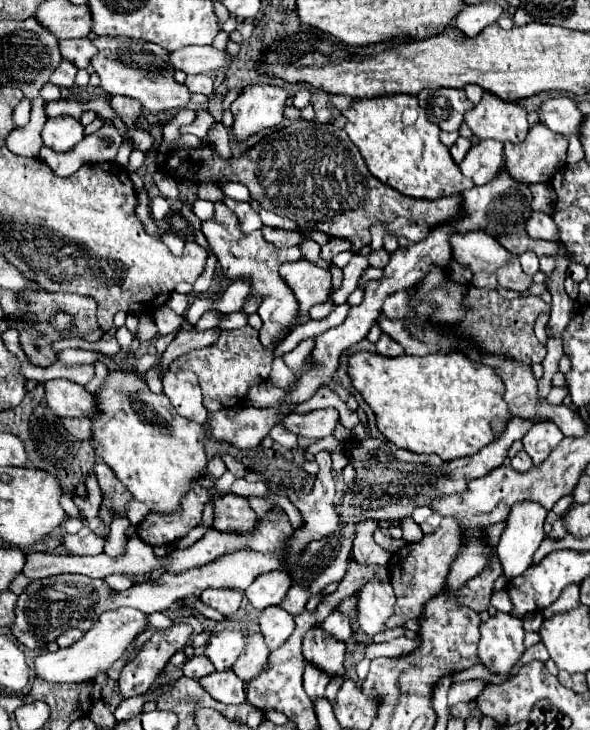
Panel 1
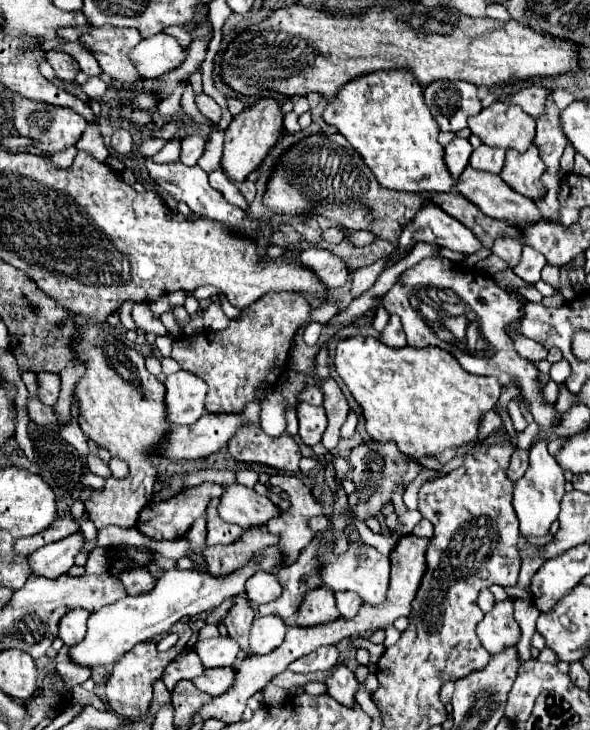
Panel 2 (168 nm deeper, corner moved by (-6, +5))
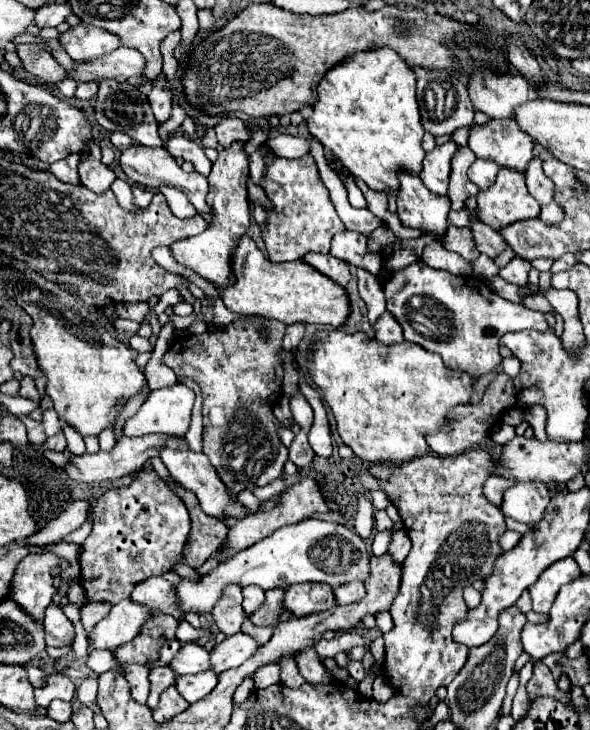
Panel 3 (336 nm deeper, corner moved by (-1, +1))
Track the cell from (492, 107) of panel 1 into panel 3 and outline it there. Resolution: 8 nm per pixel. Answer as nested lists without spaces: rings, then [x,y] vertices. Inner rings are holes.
[[[490,120],[484,126],[472,126],[468,146],[476,158],[494,160],[500,168],[514,172],[526,172],[534,140],[514,120]]]

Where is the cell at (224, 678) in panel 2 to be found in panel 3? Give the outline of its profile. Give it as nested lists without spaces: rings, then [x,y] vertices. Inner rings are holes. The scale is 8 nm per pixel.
[[[206,670],[202,674],[178,676],[176,690],[180,692],[180,696],[188,704],[194,704],[194,702],[202,700],[208,692],[212,692],[214,690],[214,684],[218,684],[218,676],[214,672],[210,672],[210,670]]]

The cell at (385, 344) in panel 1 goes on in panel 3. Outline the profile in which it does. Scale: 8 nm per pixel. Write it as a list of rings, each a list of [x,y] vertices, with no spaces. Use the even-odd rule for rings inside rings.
[[[388,310],[378,318],[378,322],[374,324],[374,330],[376,330],[376,338],[384,344],[396,344],[404,340],[402,326],[398,324],[398,320],[394,320],[394,316]]]

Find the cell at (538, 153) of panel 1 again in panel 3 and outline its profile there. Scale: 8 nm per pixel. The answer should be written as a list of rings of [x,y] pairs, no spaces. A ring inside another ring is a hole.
[[[502,168],[496,182],[478,194],[478,220],[496,232],[528,218],[538,218],[540,204],[530,196],[524,174]]]

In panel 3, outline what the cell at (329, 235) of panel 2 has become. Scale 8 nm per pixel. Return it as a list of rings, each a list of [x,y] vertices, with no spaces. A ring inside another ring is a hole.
[[[340,232],[332,240],[332,252],[336,258],[354,264],[356,268],[364,268],[370,274],[378,274],[382,268],[382,254],[368,250],[368,238],[360,232]]]

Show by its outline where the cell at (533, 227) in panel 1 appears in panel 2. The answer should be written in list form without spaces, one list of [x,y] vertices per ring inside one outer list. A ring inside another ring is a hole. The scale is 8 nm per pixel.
[[[471,166],[459,176],[457,188],[467,200],[477,204],[487,216],[503,218],[513,224],[533,224],[541,218],[533,200],[511,192],[497,174],[477,172]]]

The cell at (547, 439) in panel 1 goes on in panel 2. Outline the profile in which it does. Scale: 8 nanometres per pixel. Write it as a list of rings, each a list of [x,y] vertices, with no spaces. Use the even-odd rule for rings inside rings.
[[[541,438],[531,446],[531,458],[529,458],[529,470],[523,478],[517,480],[515,492],[513,492],[513,508],[519,518],[519,534],[523,538],[531,536],[545,536],[549,532],[549,526],[557,520],[559,514],[559,502],[565,494],[565,478],[563,470],[555,462],[555,458],[547,452],[547,440]]]

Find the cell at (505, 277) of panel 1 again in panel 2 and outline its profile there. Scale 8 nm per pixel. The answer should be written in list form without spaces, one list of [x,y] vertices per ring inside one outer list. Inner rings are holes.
[[[501,238],[501,240],[495,240],[491,252],[497,254],[501,260],[505,260],[509,264],[509,268],[515,268],[515,264],[519,264],[521,260],[521,242],[513,240],[513,238]]]

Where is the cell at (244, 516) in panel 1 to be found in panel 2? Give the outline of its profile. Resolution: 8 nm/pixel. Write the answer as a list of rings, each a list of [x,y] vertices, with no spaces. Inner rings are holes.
[[[213,498],[207,506],[207,544],[209,546],[213,546],[213,544],[233,544],[235,540],[239,540],[243,530],[235,524],[221,520],[217,508],[219,508],[219,498]]]

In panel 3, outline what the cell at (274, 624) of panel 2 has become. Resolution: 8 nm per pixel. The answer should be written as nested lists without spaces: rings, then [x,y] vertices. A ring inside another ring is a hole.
[[[238,632],[234,636],[228,636],[224,642],[220,642],[218,646],[214,646],[212,650],[212,666],[210,670],[214,674],[220,674],[224,670],[236,668],[242,662],[246,662],[254,652],[258,650],[258,644],[254,638]]]

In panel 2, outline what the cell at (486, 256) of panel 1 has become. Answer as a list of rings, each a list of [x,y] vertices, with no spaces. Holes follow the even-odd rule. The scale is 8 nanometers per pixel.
[[[435,204],[423,206],[419,210],[419,214],[413,218],[413,222],[405,226],[405,230],[399,238],[399,246],[395,248],[387,268],[391,268],[399,261],[398,254],[405,252],[412,242],[437,244],[437,246],[449,248],[449,250],[465,254],[465,256],[475,254],[483,248],[479,244],[477,236],[467,226],[459,224],[455,218],[451,218],[443,210],[439,210]]]

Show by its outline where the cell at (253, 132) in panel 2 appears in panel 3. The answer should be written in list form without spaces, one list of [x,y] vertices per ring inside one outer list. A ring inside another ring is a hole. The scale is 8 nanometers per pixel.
[[[232,144],[224,148],[218,156],[218,160],[212,164],[212,172],[208,176],[208,196],[206,204],[210,204],[212,220],[208,228],[192,238],[186,238],[182,242],[174,242],[170,246],[172,256],[182,266],[196,272],[200,278],[208,280],[216,290],[222,290],[230,284],[234,284],[234,272],[232,272],[232,256],[238,246],[238,240],[242,234],[246,234],[250,226],[250,206],[248,206],[248,194],[246,194],[246,180],[248,180],[248,156],[244,152],[244,144]]]

